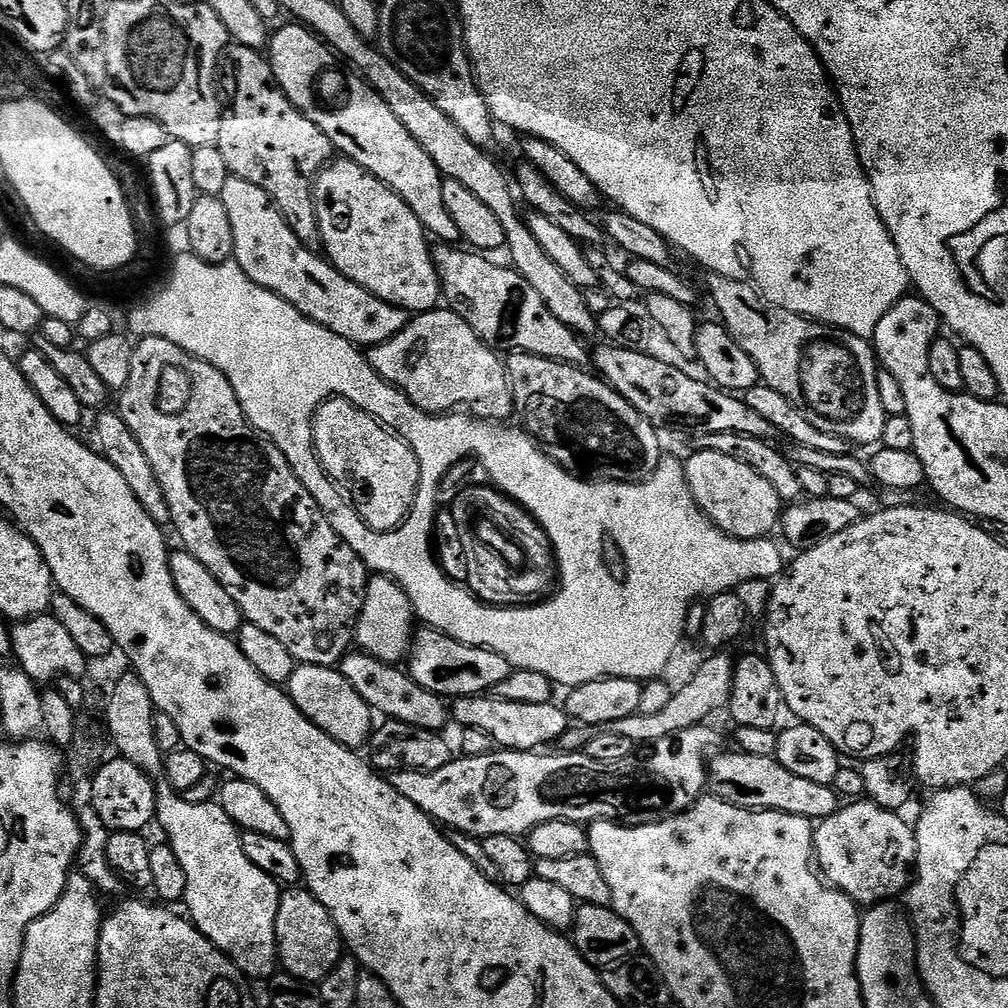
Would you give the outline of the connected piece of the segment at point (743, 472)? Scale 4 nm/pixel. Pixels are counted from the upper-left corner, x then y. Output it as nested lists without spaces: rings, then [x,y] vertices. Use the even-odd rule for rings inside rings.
[[[696,450],[689,460],[683,461],[683,466],[688,489],[692,491],[696,504],[701,512],[708,515],[712,524],[716,528],[721,528],[726,535],[739,540],[762,540],[771,533],[768,531],[775,524],[777,527],[781,523],[782,501],[778,498],[774,486],[770,486],[770,482],[766,482],[766,478],[762,478],[762,474],[758,474],[753,468],[746,466],[746,462],[738,462],[738,458],[726,458],[726,454],[714,454],[710,450]]]

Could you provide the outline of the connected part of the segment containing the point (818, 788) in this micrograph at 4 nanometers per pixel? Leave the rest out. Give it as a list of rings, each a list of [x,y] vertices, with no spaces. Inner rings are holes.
[[[739,750],[731,751],[732,752],[721,751],[719,754],[716,754],[721,754],[721,756],[716,756],[714,758],[711,757],[710,763],[708,765],[708,784],[710,785],[711,791],[717,798],[724,800],[727,804],[733,804],[734,806],[738,806],[739,808],[755,808],[757,812],[785,812],[786,814],[798,814],[802,818],[806,818],[807,820],[813,822],[819,822],[821,820],[825,820],[826,818],[830,818],[834,813],[837,812],[837,810],[839,810],[839,808],[841,808],[841,797],[837,795],[837,792],[833,788],[833,785],[819,784],[818,782],[809,782],[808,779],[802,778],[800,775],[794,774],[790,770],[786,770],[786,766],[782,766],[779,762],[777,762],[775,756],[767,756],[766,758],[762,758],[758,754],[746,754],[745,752],[741,752]]]

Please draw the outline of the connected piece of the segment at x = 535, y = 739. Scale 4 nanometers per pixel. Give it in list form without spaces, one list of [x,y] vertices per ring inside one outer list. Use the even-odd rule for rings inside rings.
[[[491,694],[461,696],[451,701],[450,716],[455,723],[456,720],[460,723],[461,729],[486,730],[493,745],[514,752],[547,749],[547,744],[555,745],[570,731],[568,714],[556,702],[537,706],[530,702],[506,702]]]

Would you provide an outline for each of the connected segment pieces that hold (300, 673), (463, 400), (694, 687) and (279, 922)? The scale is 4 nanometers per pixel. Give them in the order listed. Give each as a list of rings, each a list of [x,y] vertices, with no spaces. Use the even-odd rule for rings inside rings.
[[[297,663],[292,677],[288,679],[286,691],[298,710],[307,720],[314,722],[334,742],[353,750],[360,750],[371,741],[374,731],[372,707],[346,682],[346,678],[335,667],[323,668],[317,664]]]
[[[440,306],[440,307],[437,307],[433,311],[422,312],[422,313],[413,315],[411,319],[409,319],[408,325],[406,325],[406,327],[402,329],[398,334],[394,334],[394,338],[390,338],[389,340],[387,340],[386,342],[382,342],[378,346],[374,346],[373,348],[367,349],[366,355],[367,355],[369,362],[372,363],[372,369],[376,371],[376,373],[379,374],[379,376],[381,376],[383,380],[393,384],[395,388],[401,388],[401,390],[404,391],[405,394],[410,398],[410,402],[414,402],[414,406],[418,406],[424,412],[427,412],[429,414],[452,414],[452,413],[455,413],[457,410],[467,410],[469,413],[471,413],[471,415],[479,416],[480,419],[482,420],[490,420],[493,422],[507,421],[509,419],[507,416],[510,414],[513,415],[514,405],[512,403],[512,384],[508,380],[508,369],[506,367],[505,361],[503,359],[499,360],[499,358],[496,357],[496,356],[499,356],[497,349],[489,348],[488,345],[484,343],[484,341],[478,338],[478,334],[474,334],[474,330],[470,330],[470,326],[468,325],[468,323],[466,323],[465,320],[463,320],[462,318],[458,318],[458,314],[454,314],[447,307]]]
[[[712,654],[709,660],[704,660],[700,664],[700,669],[685,682],[681,688],[677,687],[673,691],[670,698],[670,706],[665,706],[658,714],[642,714],[635,712],[630,718],[622,718],[618,722],[610,722],[606,725],[607,731],[618,734],[621,738],[630,738],[630,742],[634,742],[638,746],[650,746],[656,740],[661,740],[667,736],[678,734],[682,730],[690,730],[691,728],[699,728],[711,718],[715,712],[723,713],[728,707],[728,699],[732,696],[732,684],[736,680],[736,664],[730,657],[724,656],[728,654]]]
[[[289,887],[280,897],[276,919],[276,951],[282,968],[284,964],[283,971],[305,982],[324,980],[342,958],[340,931],[330,918],[326,906],[322,906],[322,902],[318,902],[318,898],[314,898],[307,887]]]

